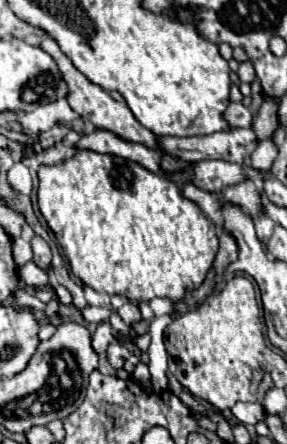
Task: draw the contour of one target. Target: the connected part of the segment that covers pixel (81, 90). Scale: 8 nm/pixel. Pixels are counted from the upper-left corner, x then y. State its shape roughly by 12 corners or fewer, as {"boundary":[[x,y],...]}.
{"boundary":[[58,42],[40,48],[58,62],[68,104],[96,128],[156,148],[156,136],[72,66]]}

